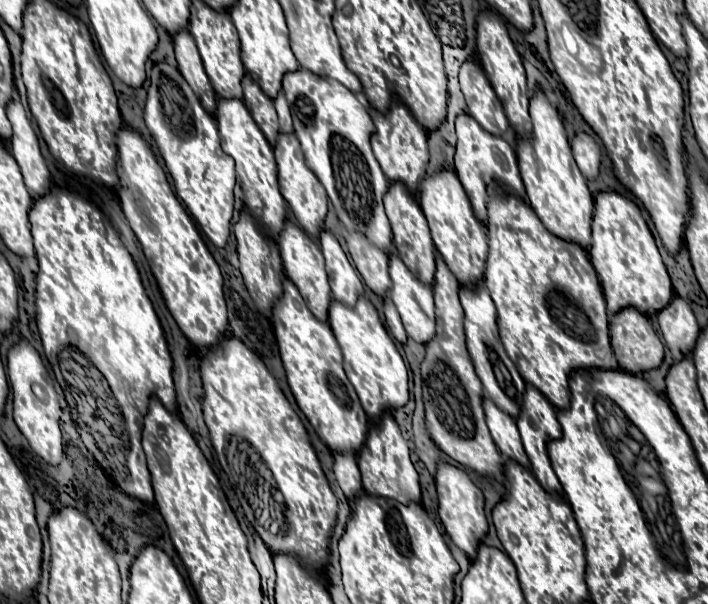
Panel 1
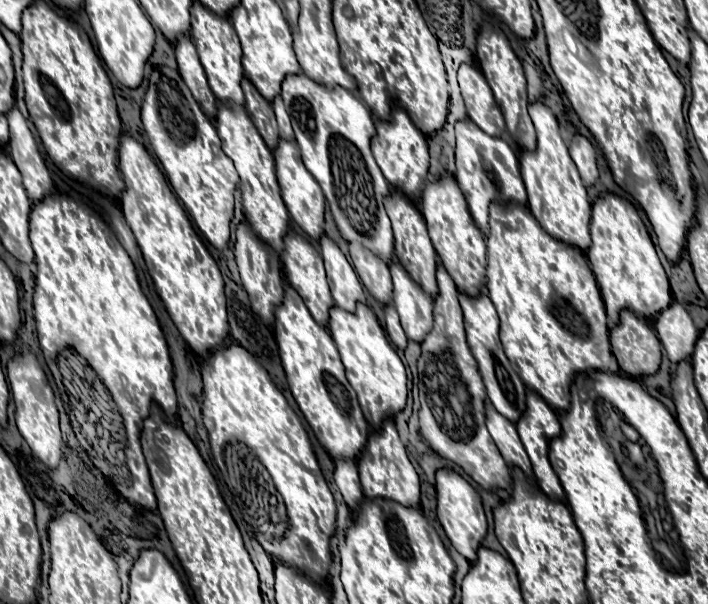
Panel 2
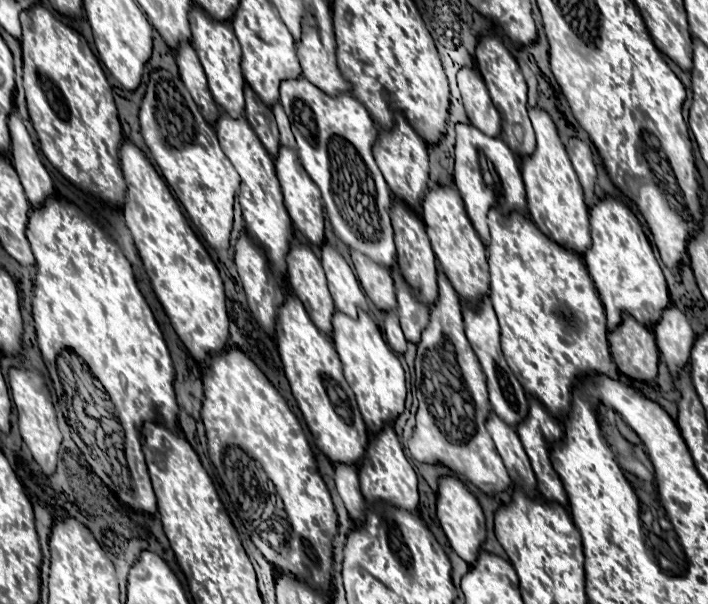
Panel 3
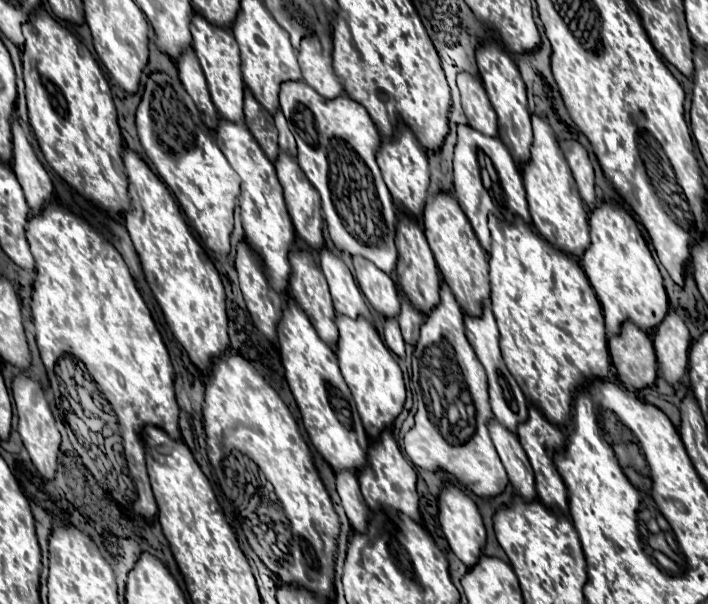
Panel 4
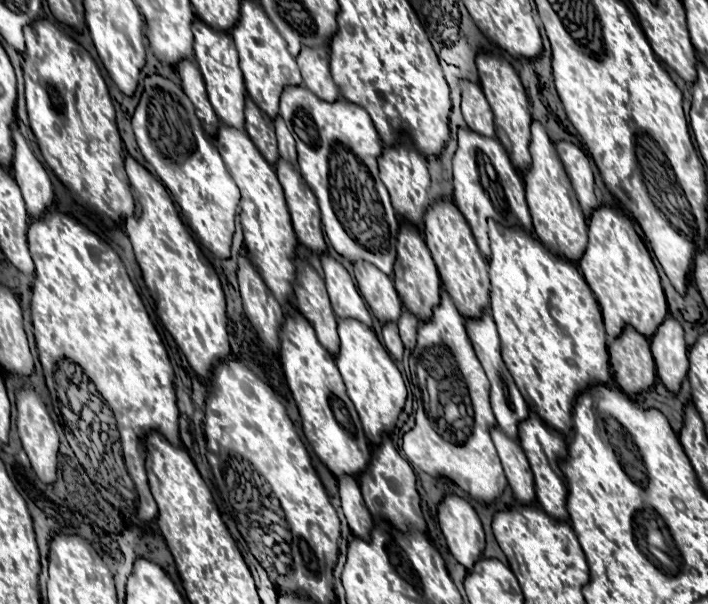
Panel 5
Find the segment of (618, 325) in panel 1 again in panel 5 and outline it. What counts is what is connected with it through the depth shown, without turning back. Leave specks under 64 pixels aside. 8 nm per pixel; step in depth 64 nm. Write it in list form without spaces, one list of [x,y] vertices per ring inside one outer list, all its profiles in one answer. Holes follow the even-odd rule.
[[[626,326],[608,346],[614,378],[626,394],[638,394],[656,384],[656,366],[650,352],[650,340]]]

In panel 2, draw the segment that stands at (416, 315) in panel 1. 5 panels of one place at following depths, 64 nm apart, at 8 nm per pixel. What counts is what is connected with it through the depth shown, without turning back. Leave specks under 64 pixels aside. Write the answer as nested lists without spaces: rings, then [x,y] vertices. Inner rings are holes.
[[[398,260],[390,262],[390,272],[394,280],[394,306],[400,314],[402,328],[406,336],[414,342],[422,342],[432,330],[432,298],[410,278]]]

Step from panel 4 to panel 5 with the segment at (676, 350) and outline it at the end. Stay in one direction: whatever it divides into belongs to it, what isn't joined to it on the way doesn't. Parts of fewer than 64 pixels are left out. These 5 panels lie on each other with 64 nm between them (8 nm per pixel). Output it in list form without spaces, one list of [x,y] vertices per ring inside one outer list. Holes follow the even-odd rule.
[[[674,318],[664,320],[650,342],[660,382],[670,392],[678,392],[688,372],[688,348],[682,324]]]

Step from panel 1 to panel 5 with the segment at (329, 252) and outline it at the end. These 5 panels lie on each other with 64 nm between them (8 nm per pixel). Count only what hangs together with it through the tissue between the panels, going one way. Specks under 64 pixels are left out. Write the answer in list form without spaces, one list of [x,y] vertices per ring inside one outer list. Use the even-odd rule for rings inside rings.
[[[326,252],[320,256],[322,258],[322,268],[324,268],[324,280],[328,286],[328,294],[332,300],[334,314],[338,318],[356,318],[364,324],[372,324],[372,316],[366,308],[364,298],[358,294],[358,288],[354,286],[348,270],[330,258]]]

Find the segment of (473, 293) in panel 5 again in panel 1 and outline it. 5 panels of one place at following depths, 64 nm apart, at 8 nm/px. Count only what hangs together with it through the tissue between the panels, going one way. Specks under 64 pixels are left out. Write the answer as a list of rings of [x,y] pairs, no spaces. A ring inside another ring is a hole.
[[[440,170],[420,184],[420,206],[428,218],[428,226],[432,232],[432,240],[446,260],[448,268],[454,272],[462,286],[474,288],[476,282],[484,278],[484,266],[488,256],[488,240],[486,240],[486,226],[476,218],[472,204],[452,170]]]

